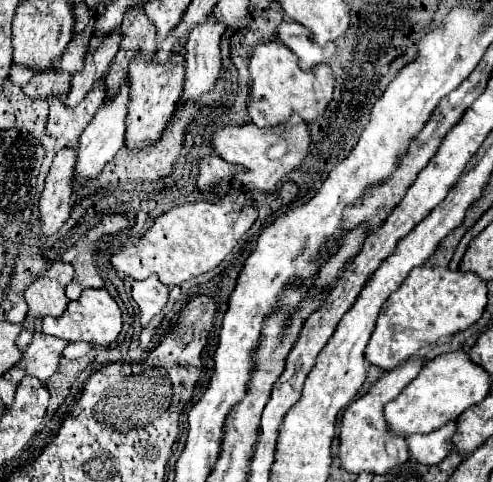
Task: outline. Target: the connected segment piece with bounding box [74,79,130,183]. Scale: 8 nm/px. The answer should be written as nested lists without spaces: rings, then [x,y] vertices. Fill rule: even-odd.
[[[128,79],[120,85],[118,93],[102,103],[92,119],[92,123],[84,129],[82,137],[80,137],[80,147],[78,147],[78,161],[76,161],[76,171],[74,171],[74,179],[78,183],[84,183],[86,179],[96,177],[104,165],[122,149],[124,145],[124,131],[126,131],[126,115],[128,115],[128,101],[130,101],[130,87],[128,87]]]

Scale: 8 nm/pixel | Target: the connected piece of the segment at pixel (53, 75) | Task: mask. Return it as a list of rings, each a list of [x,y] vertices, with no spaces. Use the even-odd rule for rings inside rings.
[[[36,71],[36,75],[24,85],[24,93],[30,97],[66,97],[70,91],[70,75],[58,71]]]

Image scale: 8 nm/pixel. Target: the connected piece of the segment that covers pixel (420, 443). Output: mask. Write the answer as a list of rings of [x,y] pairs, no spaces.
[[[448,423],[440,431],[432,431],[428,435],[410,435],[408,453],[416,463],[422,465],[438,465],[452,449],[452,435],[456,433],[456,423]]]

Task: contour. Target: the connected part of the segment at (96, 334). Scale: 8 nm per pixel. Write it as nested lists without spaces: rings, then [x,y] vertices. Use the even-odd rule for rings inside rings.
[[[84,289],[78,301],[70,301],[60,317],[44,317],[42,331],[66,341],[86,341],[92,345],[110,345],[122,329],[122,313],[118,303],[106,289]]]

